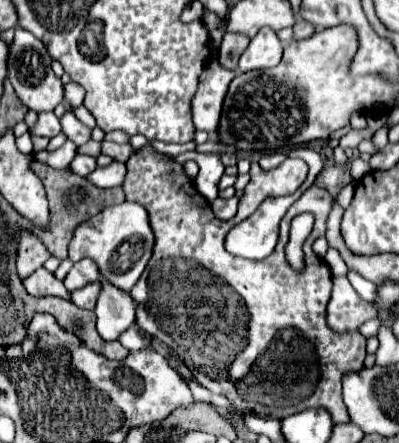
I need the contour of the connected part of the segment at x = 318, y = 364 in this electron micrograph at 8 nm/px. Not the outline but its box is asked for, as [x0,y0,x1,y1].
[122,143,366,423]

